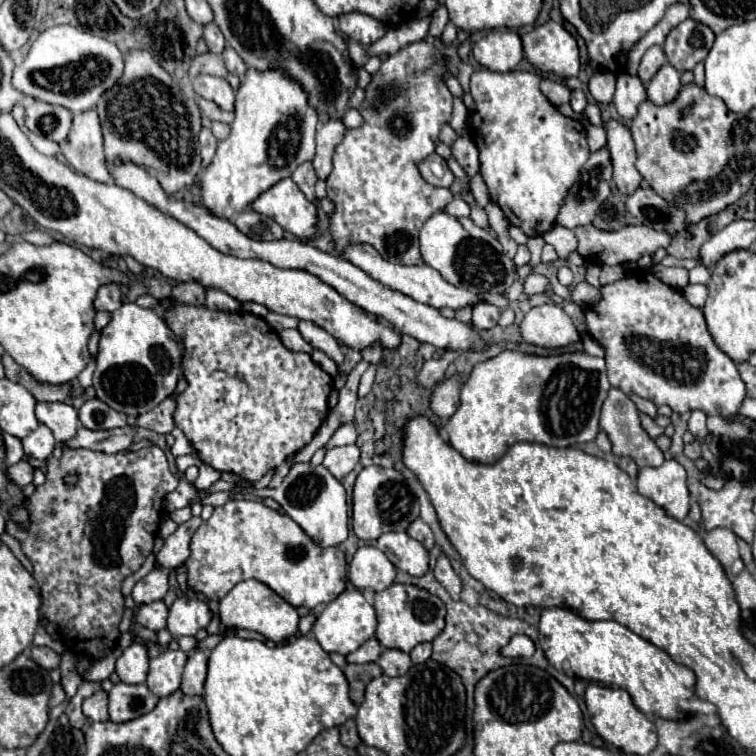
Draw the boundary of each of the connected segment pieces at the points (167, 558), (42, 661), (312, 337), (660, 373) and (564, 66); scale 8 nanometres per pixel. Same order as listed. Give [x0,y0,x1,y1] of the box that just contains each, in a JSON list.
[[157,516,203,570],[29,646,61,670],[297,320,343,366],[585,272,745,418],[521,20,579,78]]

